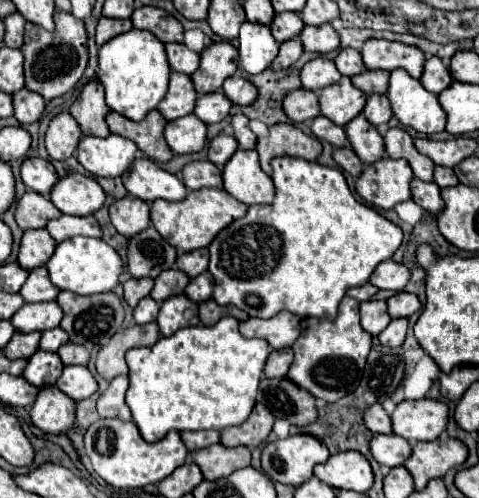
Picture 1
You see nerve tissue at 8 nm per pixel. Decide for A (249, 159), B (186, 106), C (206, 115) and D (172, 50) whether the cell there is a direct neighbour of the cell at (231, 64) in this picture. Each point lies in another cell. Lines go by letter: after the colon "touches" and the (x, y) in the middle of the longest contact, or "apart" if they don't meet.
A: apart
B: touches (193, 86)
C: touches (210, 93)
D: touches (199, 65)

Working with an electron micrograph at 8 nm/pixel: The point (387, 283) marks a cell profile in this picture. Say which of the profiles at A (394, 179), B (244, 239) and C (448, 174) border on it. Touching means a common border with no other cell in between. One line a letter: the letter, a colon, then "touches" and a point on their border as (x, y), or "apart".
A: apart
B: touches (377, 266)
C: apart

